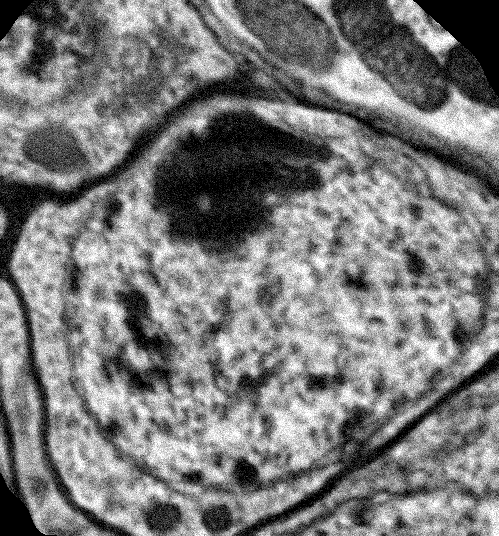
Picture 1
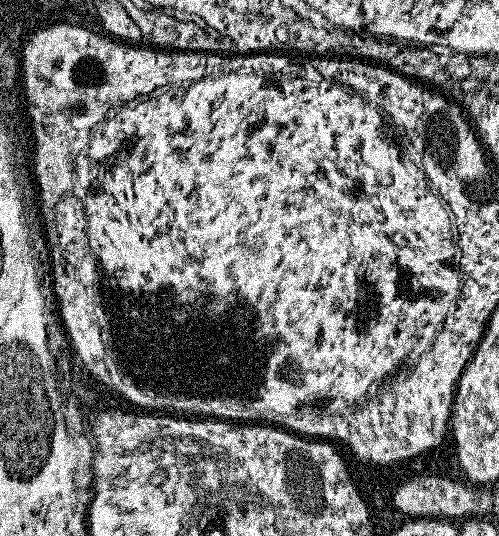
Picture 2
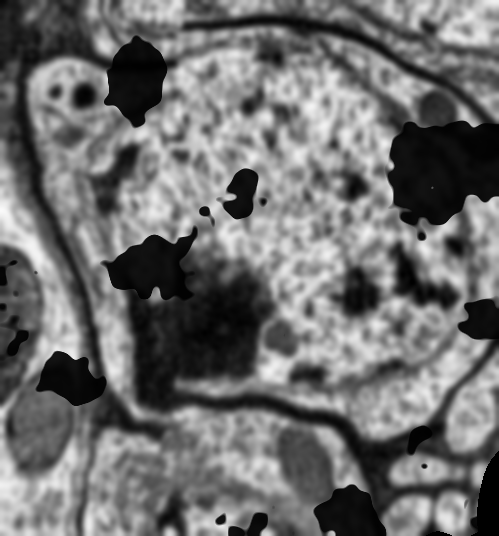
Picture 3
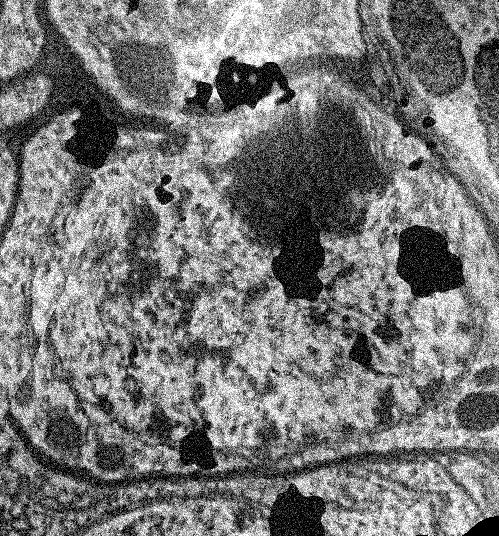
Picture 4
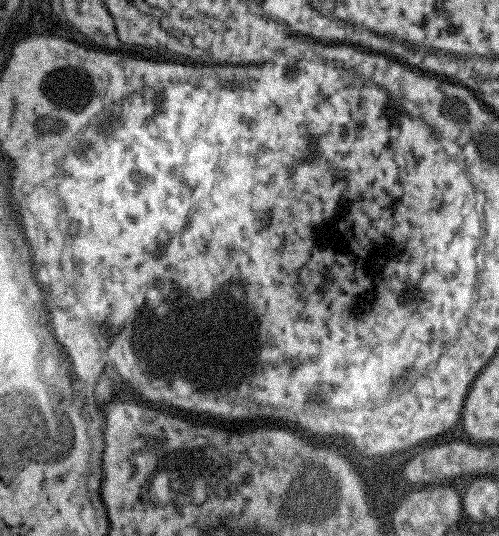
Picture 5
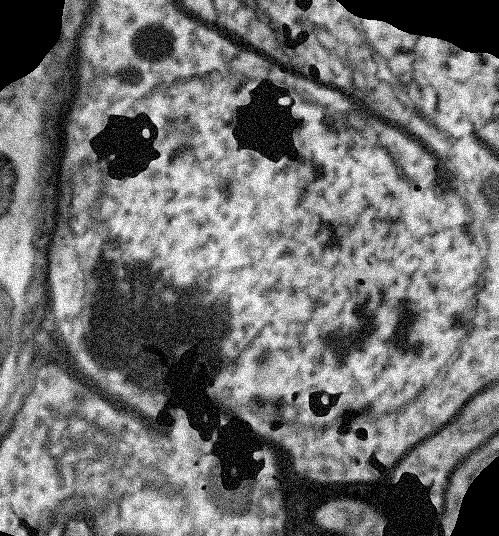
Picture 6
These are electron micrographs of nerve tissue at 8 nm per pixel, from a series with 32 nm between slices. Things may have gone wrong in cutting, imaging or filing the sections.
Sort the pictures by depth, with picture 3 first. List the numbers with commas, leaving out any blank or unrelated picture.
3, 2, 6, 1, 4, 5

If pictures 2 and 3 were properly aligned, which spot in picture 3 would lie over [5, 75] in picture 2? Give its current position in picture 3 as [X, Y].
[4, 103]

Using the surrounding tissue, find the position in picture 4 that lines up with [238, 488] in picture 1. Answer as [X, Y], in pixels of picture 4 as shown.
[145, 434]

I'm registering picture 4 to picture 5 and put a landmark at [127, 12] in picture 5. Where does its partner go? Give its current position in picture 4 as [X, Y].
[437, 490]

